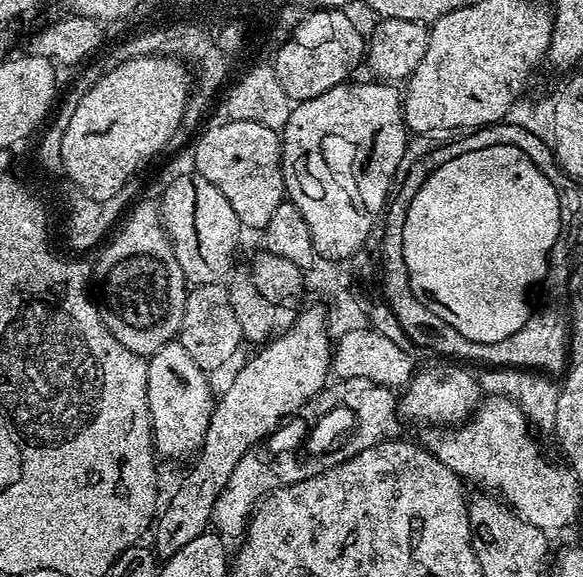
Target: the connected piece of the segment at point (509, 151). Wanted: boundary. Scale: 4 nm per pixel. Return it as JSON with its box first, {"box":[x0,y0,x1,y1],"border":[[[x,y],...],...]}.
{"box":[404,146,562,344],"border":[[[497,146],[478,149],[475,152],[465,152],[463,156],[449,160],[447,164],[437,168],[421,186],[421,190],[417,192],[413,204],[409,207],[409,214],[405,221],[404,250],[412,292],[417,300],[428,306],[430,312],[435,312],[437,316],[445,320],[446,324],[457,328],[461,336],[469,340],[477,340],[481,344],[493,344],[497,340],[505,340],[527,323],[529,317],[527,289],[534,282],[541,281],[543,277],[544,281],[548,277],[551,249],[561,237],[562,224],[559,197],[553,184],[549,184],[549,180],[541,172],[538,161],[529,160],[529,156],[525,156],[525,153],[515,146]]]}

